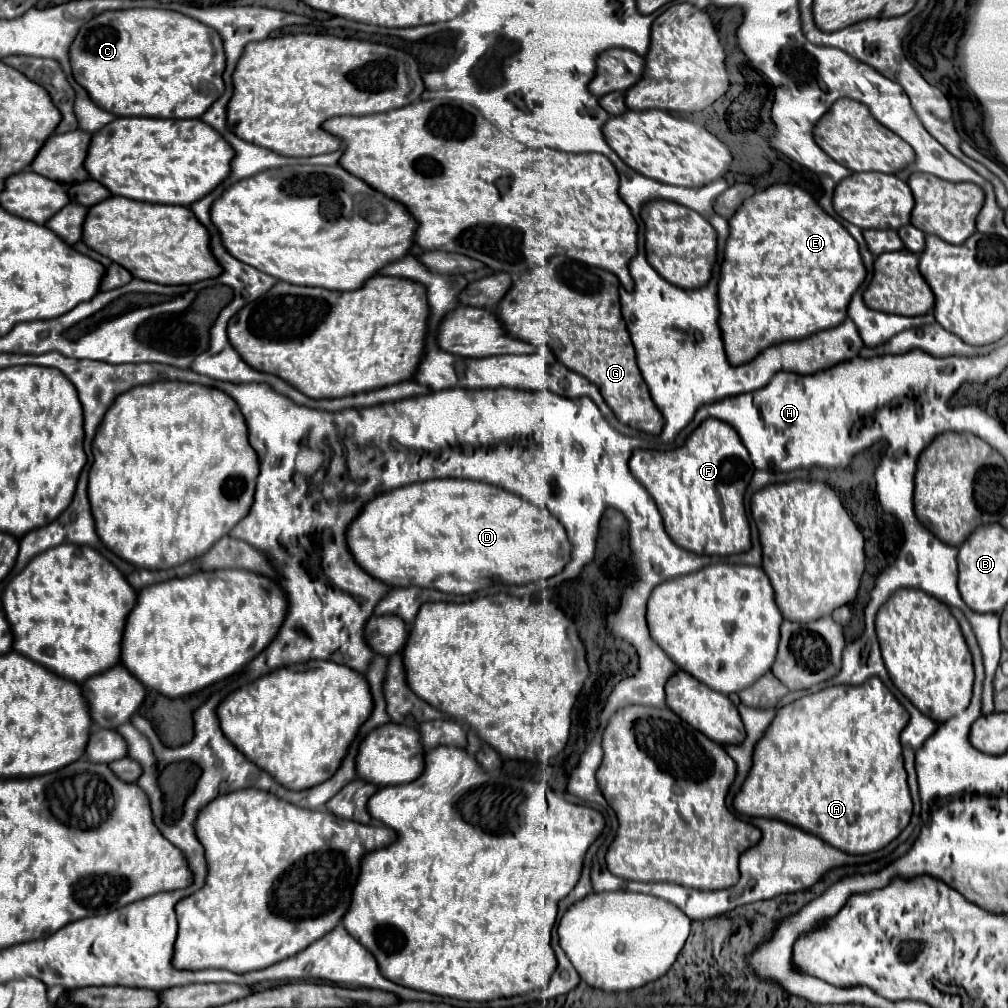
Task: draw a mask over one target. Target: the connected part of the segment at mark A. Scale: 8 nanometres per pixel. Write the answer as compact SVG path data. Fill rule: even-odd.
M878 676L860 686L830 686L780 708L772 728L756 744L752 774L734 798L734 808L744 816L792 822L792 826L800 826L824 842L848 850L848 854L882 850L910 824L912 816L914 804L900 746L900 732L908 720L906 708Z

